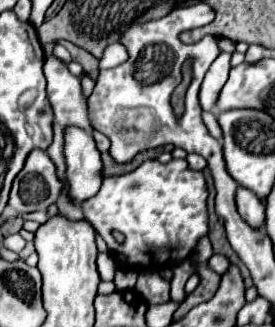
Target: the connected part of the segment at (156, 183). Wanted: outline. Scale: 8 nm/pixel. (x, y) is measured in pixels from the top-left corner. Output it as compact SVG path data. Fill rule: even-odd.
M152 159L152 161L144 161L144 163L142 163L136 171L132 171L132 173L106 177L104 183L102 183L102 187L100 187L100 191L98 191L94 197L90 197L90 199L86 199L86 201L82 203L82 211L84 211L84 217L96 227L96 231L100 233L100 237L108 243L110 251L112 251L114 255L124 255L124 257L126 257L126 261L124 261L124 267L126 267L126 269L134 269L134 271L160 271L160 269L164 269L164 267L172 267L172 265L176 265L178 261L188 259L188 257L196 251L198 241L210 233L210 229L208 229L208 203L206 203L206 201L208 201L208 185L206 185L206 177L204 177L202 171L192 171L184 159L172 159L172 161L166 163L166 165L162 165L158 159ZM112 229L118 229L118 231L126 237L126 243L118 245L118 243L112 239Z

